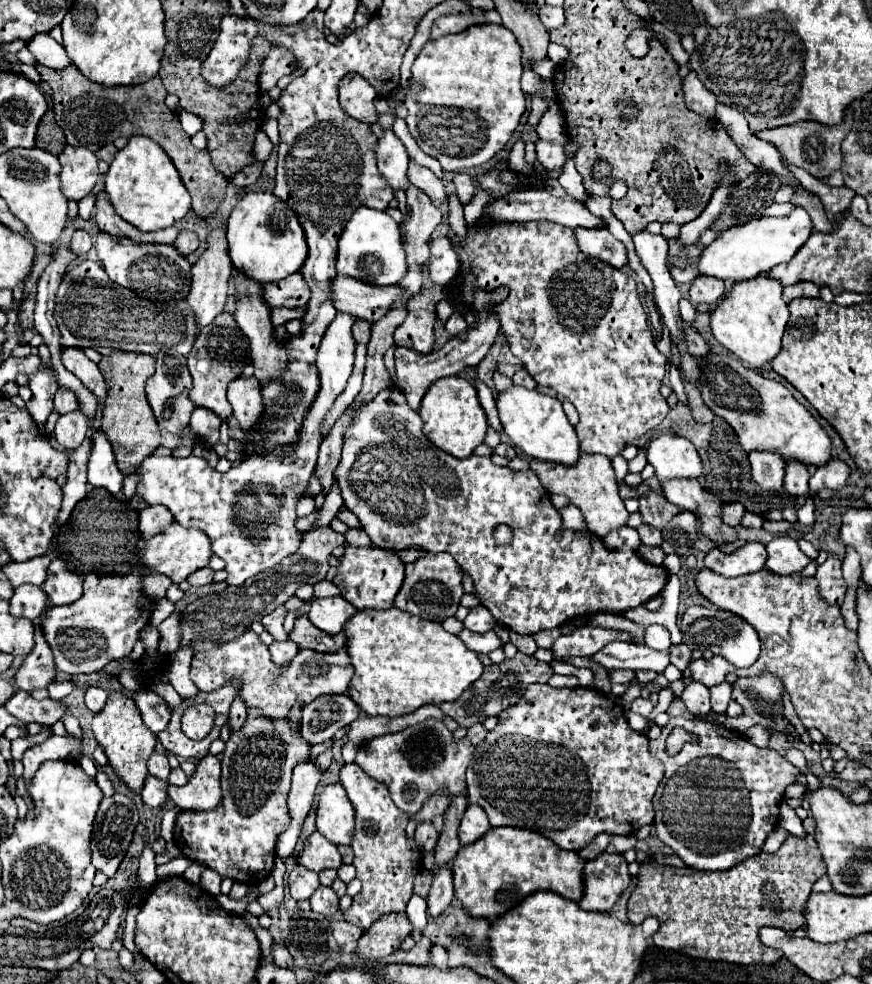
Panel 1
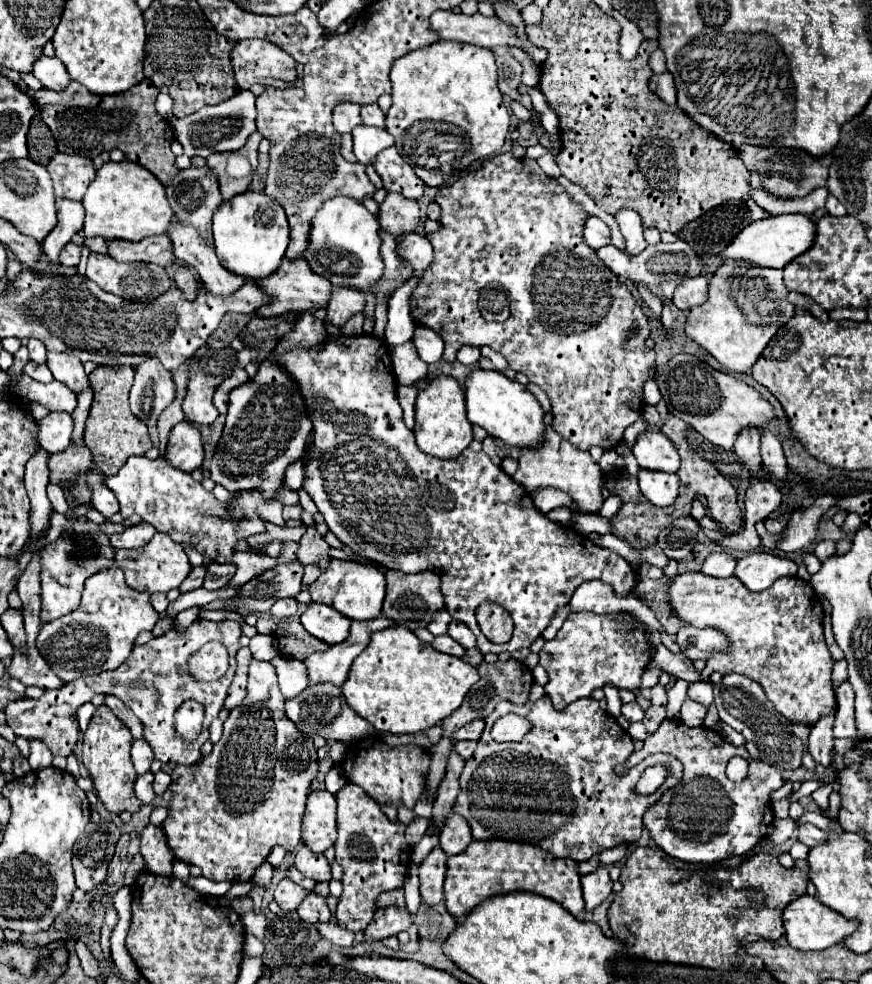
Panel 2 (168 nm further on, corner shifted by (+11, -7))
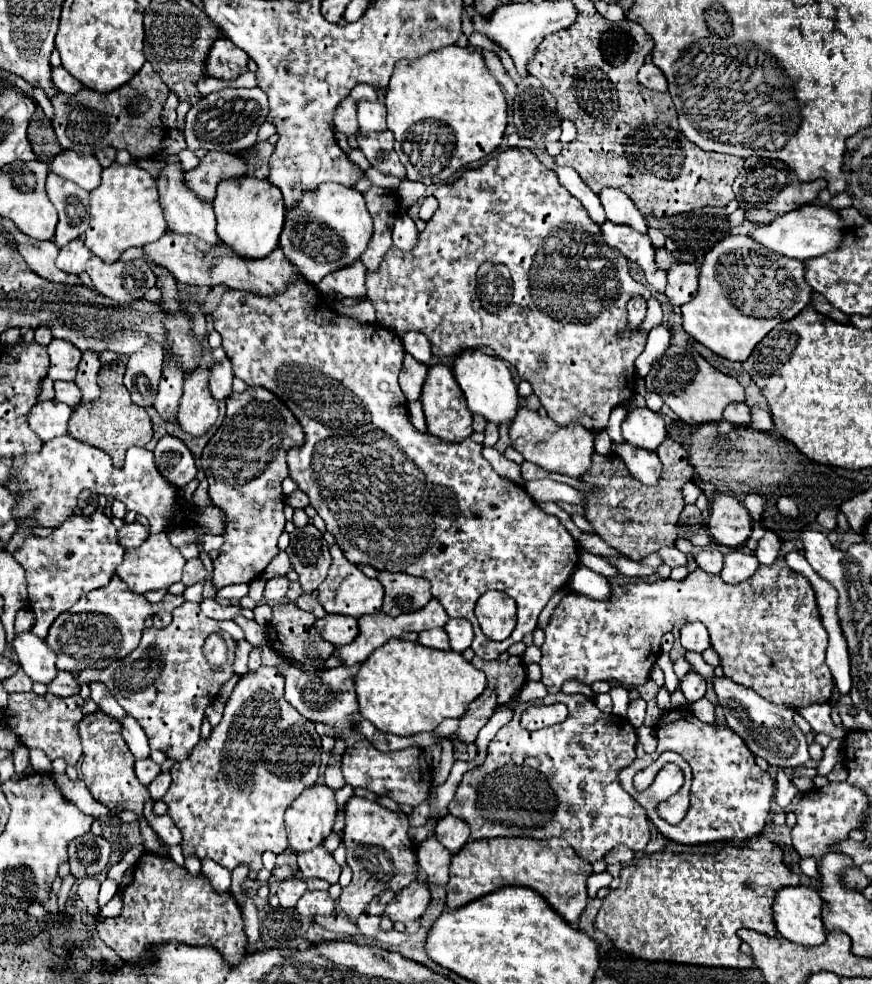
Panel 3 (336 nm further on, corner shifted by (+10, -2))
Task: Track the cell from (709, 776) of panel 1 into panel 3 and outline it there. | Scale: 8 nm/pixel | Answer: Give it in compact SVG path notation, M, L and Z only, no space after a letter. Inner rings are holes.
M676 708L660 716L656 726L656 738L656 752L646 754L644 758L636 758L632 762L632 766L636 768L634 772L654 762L662 754L662 750L674 750L680 756L684 756L684 760L690 766L694 766L690 808L684 820L678 824L668 824L660 816L648 814L648 818L654 822L654 826L660 830L664 838L684 846L698 846L720 840L740 842L762 832L770 814L770 800L776 790L776 780L770 772L764 772L756 764L754 754L746 748L746 742L738 738L734 730L704 724L686 708Z

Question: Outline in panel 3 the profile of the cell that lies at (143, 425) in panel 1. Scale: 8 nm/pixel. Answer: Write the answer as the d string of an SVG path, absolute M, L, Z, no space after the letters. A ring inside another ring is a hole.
M109 350L100 354L103 365L116 360L110 366L104 366L102 372L98 374L98 386L102 388L102 392L100 392L98 400L92 400L90 404L76 406L72 412L72 418L68 422L68 434L70 436L108 452L116 468L122 468L126 450L130 446L144 446L152 438L152 420L144 408L138 408L130 400L130 392L126 390L126 386L122 382L126 364L122 360L117 360L119 357L118 354Z

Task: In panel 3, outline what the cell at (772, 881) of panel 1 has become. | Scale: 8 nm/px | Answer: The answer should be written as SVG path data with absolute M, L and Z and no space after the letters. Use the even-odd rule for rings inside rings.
M764 834L754 836L742 844L724 844L722 850L718 852L672 852L672 850L664 850L664 852L654 852L654 854L646 854L642 858L638 858L632 866L624 866L620 870L620 886L616 890L612 890L604 900L602 900L602 908L596 916L596 928L602 930L616 948L634 954L636 958L642 960L666 960L666 962L682 962L682 964L698 964L698 966L724 966L724 968L744 968L744 954L740 952L740 938L736 936L740 928L752 928L756 932L762 932L766 936L776 936L776 924L772 918L772 902L778 890L786 888L786 886L798 886L798 876L794 876L790 872L790 868L786 868L782 864L782 850Z

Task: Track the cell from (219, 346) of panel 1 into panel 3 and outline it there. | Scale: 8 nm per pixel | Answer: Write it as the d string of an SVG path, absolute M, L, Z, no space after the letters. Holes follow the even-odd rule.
M208 362L198 366L184 380L184 394L178 404L178 422L192 436L204 434L218 418L218 402L208 390Z

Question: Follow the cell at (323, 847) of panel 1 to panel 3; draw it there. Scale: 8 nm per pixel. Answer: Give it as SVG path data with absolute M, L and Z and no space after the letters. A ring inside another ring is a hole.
M318 846L310 852L300 852L298 854L298 868L304 874L304 880L306 878L320 878L320 880L334 884L334 882L338 882L338 876L340 876L340 866L336 864L332 854L324 846Z

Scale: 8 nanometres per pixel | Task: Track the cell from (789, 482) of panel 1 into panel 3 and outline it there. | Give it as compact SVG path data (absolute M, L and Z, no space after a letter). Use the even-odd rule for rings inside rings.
M752 408L752 424L750 426L758 428L760 432L770 432L774 428L770 412L762 410L762 408Z

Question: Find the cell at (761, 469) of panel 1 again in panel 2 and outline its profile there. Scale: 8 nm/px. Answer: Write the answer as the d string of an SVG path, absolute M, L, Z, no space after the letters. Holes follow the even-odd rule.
M745 427L743 431L739 431L737 441L735 441L735 455L739 457L741 465L747 467L751 473L759 473L761 469L761 455L759 455L759 437L761 433L757 433L757 427Z

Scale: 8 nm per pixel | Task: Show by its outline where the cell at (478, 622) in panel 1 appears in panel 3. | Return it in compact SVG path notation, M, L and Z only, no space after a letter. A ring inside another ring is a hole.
M450 618L444 630L450 636L450 646L454 652L464 652L472 644L472 624L464 618Z

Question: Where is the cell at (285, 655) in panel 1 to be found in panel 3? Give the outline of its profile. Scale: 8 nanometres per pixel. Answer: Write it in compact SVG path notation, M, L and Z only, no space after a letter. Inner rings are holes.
M270 666L242 674L210 738L200 740L194 752L186 760L176 762L170 770L172 784L162 800L168 806L166 814L182 832L180 848L184 856L212 858L226 870L234 870L240 864L246 864L252 872L262 870L262 852L272 850L274 854L282 854L288 848L284 812L308 786L316 784L320 756L320 736L314 724L284 700L282 674Z

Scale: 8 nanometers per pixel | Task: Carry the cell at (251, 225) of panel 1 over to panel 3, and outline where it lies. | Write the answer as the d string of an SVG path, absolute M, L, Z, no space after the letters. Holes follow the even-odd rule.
M240 176L234 180L222 180L216 190L216 198L212 202L218 226L216 234L232 248L238 256L258 260L266 258L274 248L278 248L278 236L284 228L286 220L286 208L282 200L282 192L272 186L268 180L258 180L250 176Z

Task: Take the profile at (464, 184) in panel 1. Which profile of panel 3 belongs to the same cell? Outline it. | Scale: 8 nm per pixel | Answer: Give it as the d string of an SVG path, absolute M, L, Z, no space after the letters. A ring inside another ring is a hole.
M508 148L498 152L494 158L490 158L486 164L482 164L480 168L470 168L466 170L458 180L442 184L440 188L434 190L434 196L438 200L438 210L434 212L434 216L426 222L424 232L420 234L418 246L412 252L400 252L398 248L390 248L390 252L386 254L384 262L380 264L378 270L368 272L366 274L366 288L368 288L368 298L376 308L376 322L382 324L384 328L396 332L398 336L402 336L404 332L424 332L430 342L432 342L432 352L438 358L446 358L446 356L458 356L462 350L472 350L478 346L490 346L498 358L510 362L516 370L518 376L528 380L534 388L534 394L540 398L542 406L546 408L548 416L558 424L558 426L572 426L572 424L582 424L586 430L598 434L608 426L608 418L610 412L620 406L622 402L630 400L634 396L634 376L636 376L636 358L642 354L648 332L658 326L662 322L662 308L660 302L656 298L650 298L652 292L638 284L630 272L628 272L628 260L616 250L604 244L600 232L598 232L598 224L594 224L588 216L588 210L582 206L582 202L578 198L574 198L556 178L556 174L552 170L548 170L532 150L528 148ZM484 262L494 262L494 264L504 264L510 270L512 276L512 294L508 298L508 306L504 306L504 310L500 310L500 314L490 314L482 308L482 302L478 298L476 292L476 272ZM632 296L644 296L648 300L648 316L640 326L638 334L632 334L626 326L626 302Z

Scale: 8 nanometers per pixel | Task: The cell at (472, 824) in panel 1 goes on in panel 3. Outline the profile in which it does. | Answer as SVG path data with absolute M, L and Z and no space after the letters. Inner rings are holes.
M448 814L440 818L436 826L436 838L440 844L444 844L452 854L456 854L470 838L470 826L464 820L458 820L456 816Z

